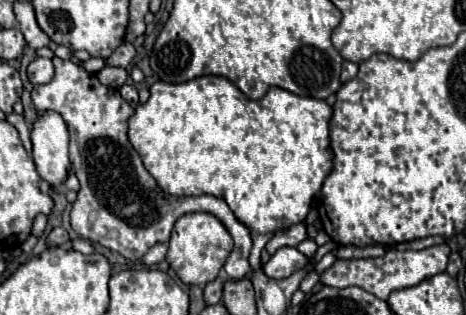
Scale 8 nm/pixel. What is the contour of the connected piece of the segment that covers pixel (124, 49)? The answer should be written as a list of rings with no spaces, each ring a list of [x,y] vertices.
[[[124,42],[124,44],[120,44],[114,52],[112,52],[112,56],[106,60],[110,66],[122,66],[122,68],[126,68],[130,62],[132,62],[132,58],[134,58],[134,46],[130,44],[130,42]]]

